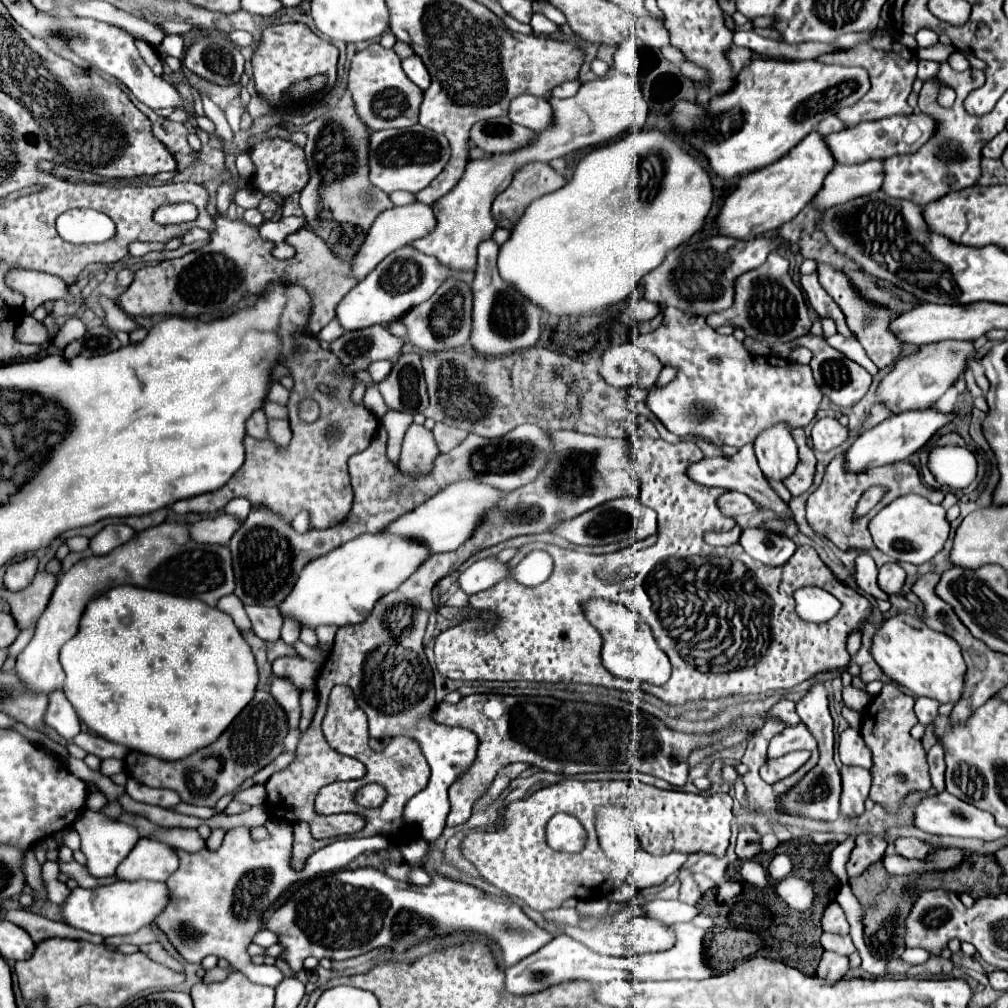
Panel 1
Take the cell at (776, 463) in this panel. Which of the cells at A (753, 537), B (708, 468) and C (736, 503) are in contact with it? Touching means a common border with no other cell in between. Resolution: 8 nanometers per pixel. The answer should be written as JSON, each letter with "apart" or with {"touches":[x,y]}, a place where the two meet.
{"A":"apart","B":{"touches":[757,462]},"C":"apart"}

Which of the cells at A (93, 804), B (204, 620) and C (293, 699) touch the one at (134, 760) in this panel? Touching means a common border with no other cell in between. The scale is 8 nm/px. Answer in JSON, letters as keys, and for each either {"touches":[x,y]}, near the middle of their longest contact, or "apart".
{"A":"apart","B":{"touches":[201,747]},"C":{"touches":[281,706]}}

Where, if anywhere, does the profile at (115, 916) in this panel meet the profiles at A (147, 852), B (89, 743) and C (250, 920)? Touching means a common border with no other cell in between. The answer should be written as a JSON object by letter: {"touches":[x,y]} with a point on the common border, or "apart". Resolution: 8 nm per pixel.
{"A":{"touches":[142,879]},"B":"apart","C":{"touches":[165,905]}}

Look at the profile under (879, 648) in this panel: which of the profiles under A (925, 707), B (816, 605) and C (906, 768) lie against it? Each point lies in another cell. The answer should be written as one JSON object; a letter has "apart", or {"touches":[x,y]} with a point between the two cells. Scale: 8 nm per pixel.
{"A":{"touches":[930,697]},"B":"apart","C":{"touches":[902,688]}}

